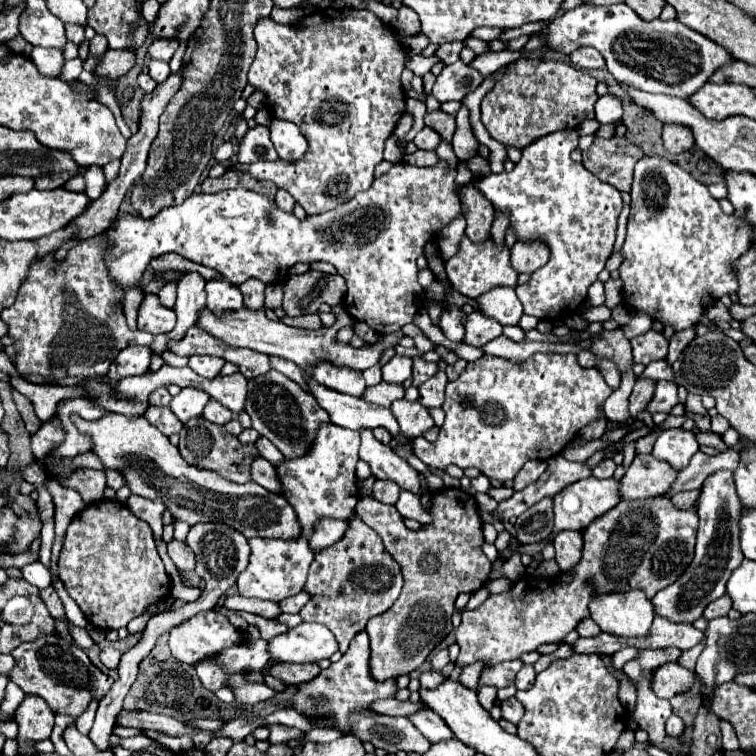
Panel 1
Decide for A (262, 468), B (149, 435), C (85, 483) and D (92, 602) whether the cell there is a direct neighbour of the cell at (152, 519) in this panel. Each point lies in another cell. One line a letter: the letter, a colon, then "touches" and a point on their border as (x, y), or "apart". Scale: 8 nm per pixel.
A: apart
B: touches (150, 498)
C: apart
D: touches (141, 519)

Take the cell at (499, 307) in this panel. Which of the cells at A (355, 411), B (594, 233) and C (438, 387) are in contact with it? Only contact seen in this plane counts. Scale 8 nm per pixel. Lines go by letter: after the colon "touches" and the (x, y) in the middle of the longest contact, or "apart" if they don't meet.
A: apart
B: touches (519, 300)
C: apart

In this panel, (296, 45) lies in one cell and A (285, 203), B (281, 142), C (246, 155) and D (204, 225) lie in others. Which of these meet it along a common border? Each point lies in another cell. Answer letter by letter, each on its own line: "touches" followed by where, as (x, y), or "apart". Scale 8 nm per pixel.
A: touches (288, 193)
B: touches (300, 133)
C: touches (259, 161)
D: touches (342, 203)

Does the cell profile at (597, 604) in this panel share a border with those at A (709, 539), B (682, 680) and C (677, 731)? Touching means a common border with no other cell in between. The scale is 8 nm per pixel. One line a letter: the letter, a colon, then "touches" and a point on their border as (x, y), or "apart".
A: touches (653, 606)
B: apart
C: apart

